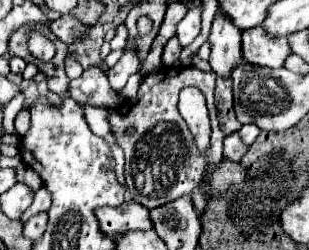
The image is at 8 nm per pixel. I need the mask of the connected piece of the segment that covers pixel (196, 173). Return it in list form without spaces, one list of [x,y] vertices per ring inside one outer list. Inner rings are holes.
[[[161,67],[157,73],[147,75],[139,87],[135,99],[125,101],[109,117],[111,129],[117,143],[125,151],[125,179],[127,191],[133,201],[147,209],[161,207],[177,197],[191,193],[209,171],[223,159],[223,131],[219,129],[217,109],[214,99],[215,75],[205,73],[197,67]],[[185,87],[197,87],[205,99],[211,124],[209,149],[201,153],[195,139],[177,111],[179,91]],[[133,129],[133,133],[127,133]]]

